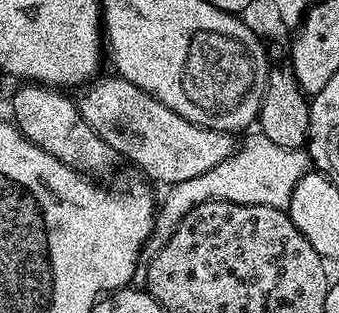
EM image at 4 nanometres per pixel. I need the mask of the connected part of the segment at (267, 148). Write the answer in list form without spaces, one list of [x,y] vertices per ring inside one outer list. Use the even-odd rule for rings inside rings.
[[[252,132],[252,137],[247,137],[236,148],[230,157],[226,157],[217,167],[209,167],[205,175],[193,175],[193,179],[185,179],[185,183],[177,183],[166,190],[167,193],[157,205],[155,226],[149,239],[143,244],[139,253],[139,262],[131,276],[131,285],[136,289],[146,290],[147,272],[149,263],[169,243],[173,231],[177,231],[177,223],[201,203],[206,201],[232,201],[242,205],[264,205],[286,210],[293,195],[293,187],[297,187],[300,177],[304,177],[312,168],[311,159],[303,149],[286,149],[277,147],[273,139],[263,133]]]

